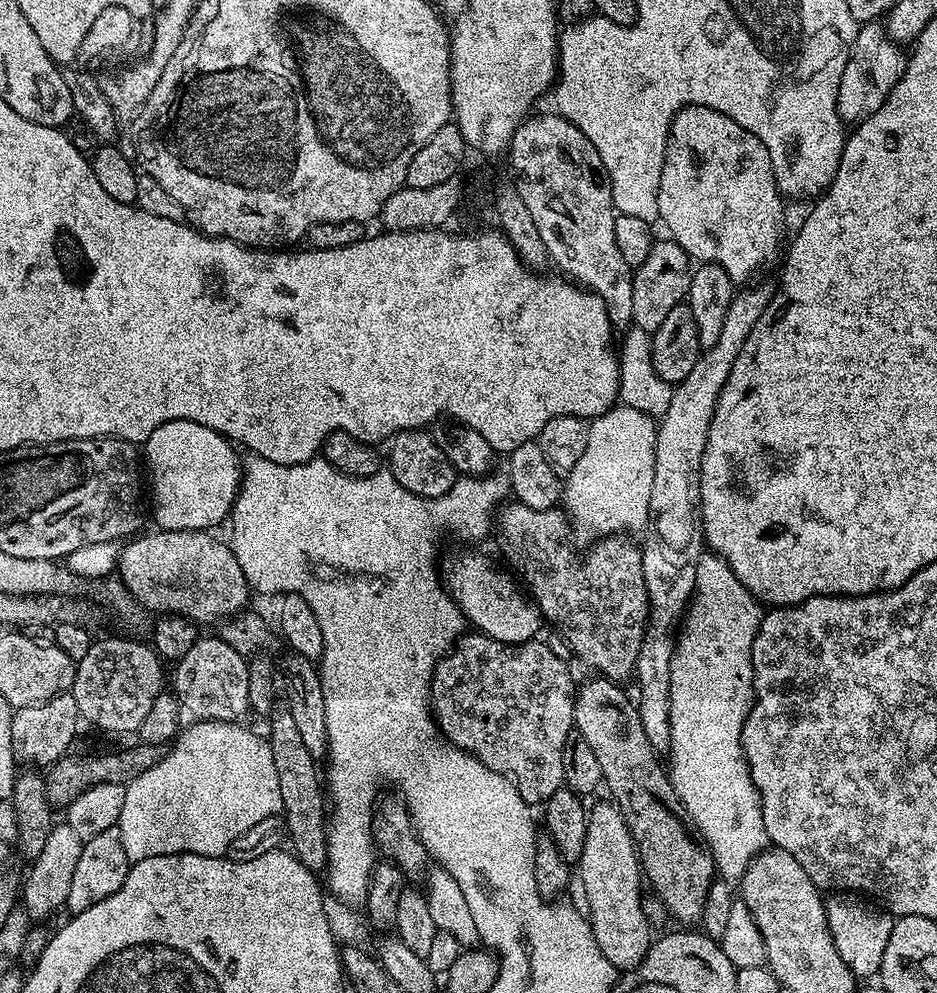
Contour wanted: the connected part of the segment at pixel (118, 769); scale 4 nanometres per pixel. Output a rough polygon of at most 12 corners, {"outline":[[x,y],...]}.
{"outline":[[136,742],[101,756],[59,756],[43,773],[62,810],[94,784],[127,785],[162,762],[165,745]]}

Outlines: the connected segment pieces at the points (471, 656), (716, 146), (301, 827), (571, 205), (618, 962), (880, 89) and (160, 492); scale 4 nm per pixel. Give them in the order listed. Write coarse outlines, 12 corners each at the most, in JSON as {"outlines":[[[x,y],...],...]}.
{"outlines":[[[540,638],[440,657],[443,739],[530,806],[564,784],[577,685]],[[734,118],[672,119],[659,223],[733,285],[774,259],[785,197]],[[290,710],[271,713],[266,739],[290,851],[328,868],[317,757]],[[529,115],[507,159],[565,277],[632,324],[612,183],[565,116]],[[619,808],[587,813],[580,880],[603,957],[625,972],[654,939]],[[883,23],[857,27],[836,109],[855,126],[882,110],[908,64]],[[171,420],[142,445],[152,516],[215,529],[240,493],[231,440]]]}

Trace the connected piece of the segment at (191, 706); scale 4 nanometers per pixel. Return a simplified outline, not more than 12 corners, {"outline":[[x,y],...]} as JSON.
{"outline":[[199,637],[175,663],[173,691],[197,719],[237,721],[247,659]]}

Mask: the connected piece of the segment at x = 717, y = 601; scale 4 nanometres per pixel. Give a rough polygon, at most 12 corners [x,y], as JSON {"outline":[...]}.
{"outline":[[698,558],[668,778],[717,871],[770,844],[742,746],[762,608]]}

